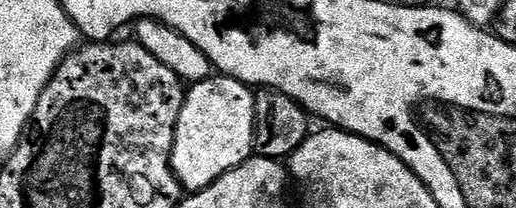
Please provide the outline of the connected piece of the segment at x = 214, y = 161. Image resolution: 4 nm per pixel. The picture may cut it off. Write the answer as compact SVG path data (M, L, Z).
M217 74L187 88L172 146L172 172L185 192L204 191L214 181L253 158L255 100L253 88L231 75Z

